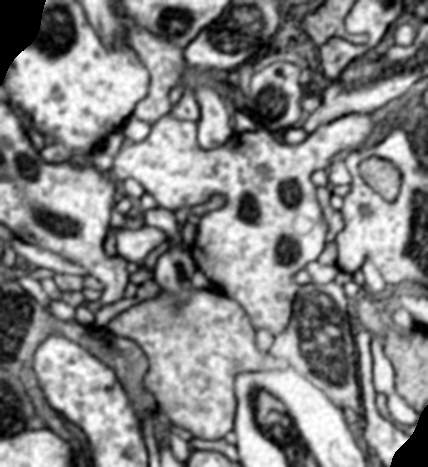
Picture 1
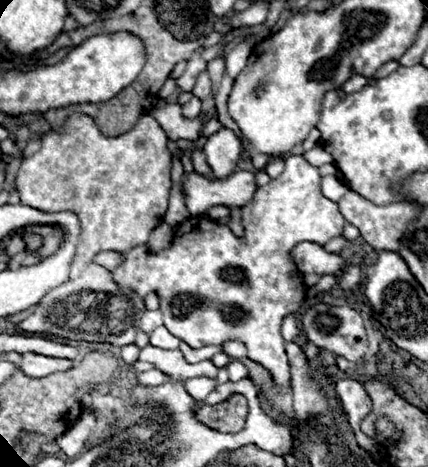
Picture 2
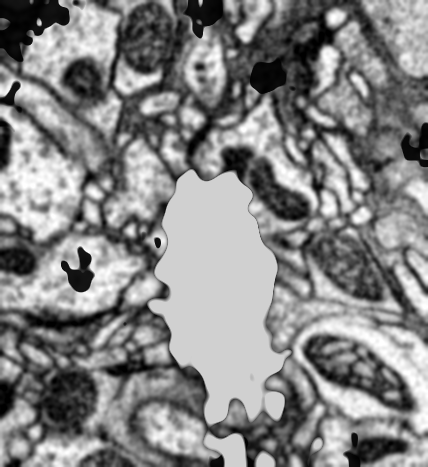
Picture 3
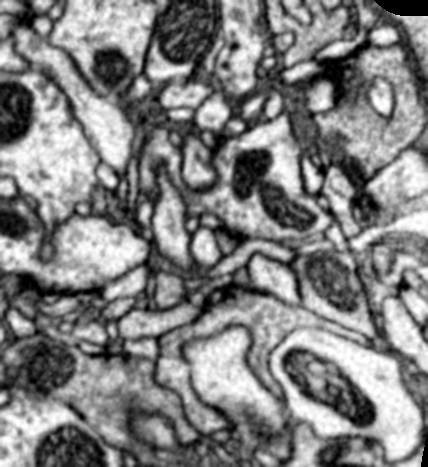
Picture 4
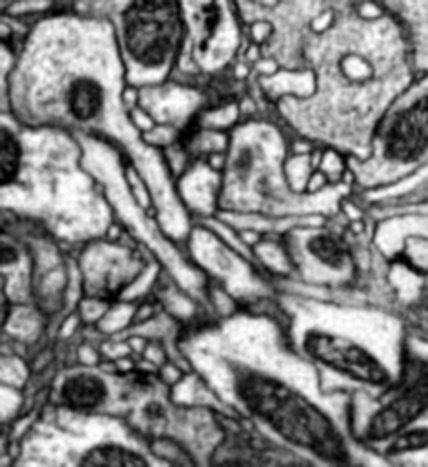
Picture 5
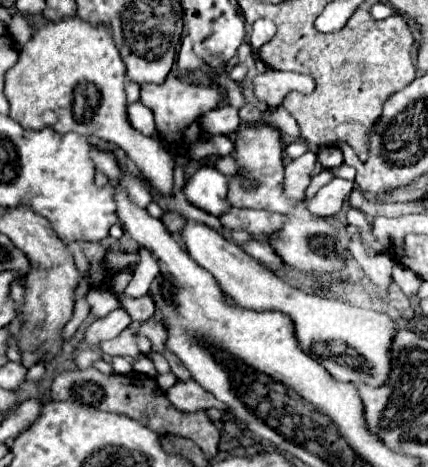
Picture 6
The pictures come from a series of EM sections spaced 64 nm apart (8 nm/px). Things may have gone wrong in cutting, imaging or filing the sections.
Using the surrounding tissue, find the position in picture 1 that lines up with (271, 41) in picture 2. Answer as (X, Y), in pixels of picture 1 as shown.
(13, 225)

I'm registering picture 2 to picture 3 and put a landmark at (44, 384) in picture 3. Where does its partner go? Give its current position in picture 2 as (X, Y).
(214, 6)

